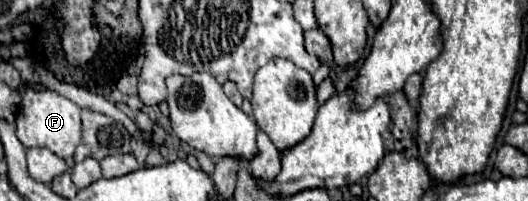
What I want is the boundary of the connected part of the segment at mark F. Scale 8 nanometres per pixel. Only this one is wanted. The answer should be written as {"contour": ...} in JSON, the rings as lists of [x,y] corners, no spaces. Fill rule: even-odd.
{"contour":[[[26,89],[22,95],[22,107],[16,119],[16,135],[24,147],[46,147],[58,157],[72,157],[74,149],[82,137],[82,123],[80,123],[80,107],[70,99],[62,97],[56,91],[34,91]]]}

